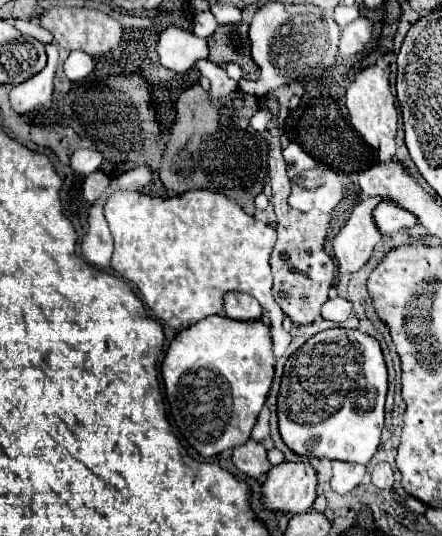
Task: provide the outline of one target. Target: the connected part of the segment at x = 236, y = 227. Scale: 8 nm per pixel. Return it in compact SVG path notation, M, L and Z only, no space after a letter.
M192 189L190 193L172 197L152 197L140 191L116 191L108 199L104 215L114 237L112 269L140 289L146 305L162 321L172 327L180 327L190 321L196 323L204 317L222 313L226 293L248 293L258 299L264 309L268 309L274 355L276 359L284 355L292 337L283 329L284 313L272 297L270 255L276 243L276 229L272 225L246 215L230 197L224 197L224 193L208 189Z

